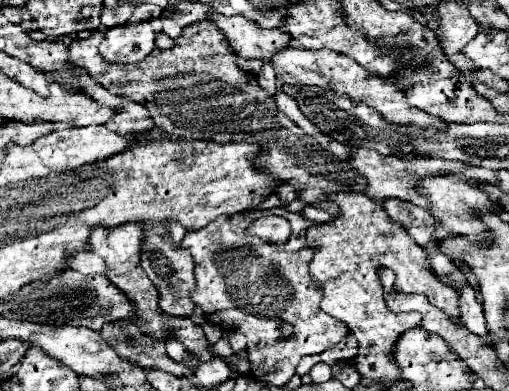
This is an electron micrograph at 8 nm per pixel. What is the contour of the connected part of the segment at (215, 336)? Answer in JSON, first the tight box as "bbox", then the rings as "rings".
{"bbox":[203,322,222,344],"rings":[[[210,322],[203,325],[203,330],[209,344],[215,344],[222,337],[222,329]]]}

